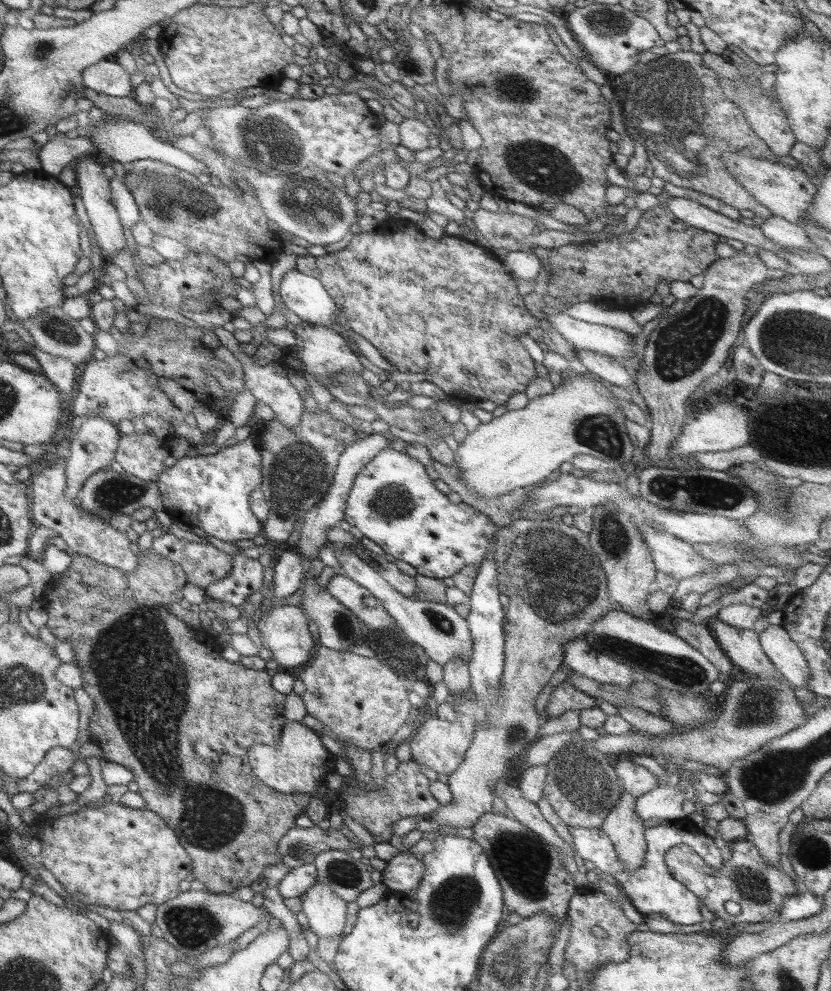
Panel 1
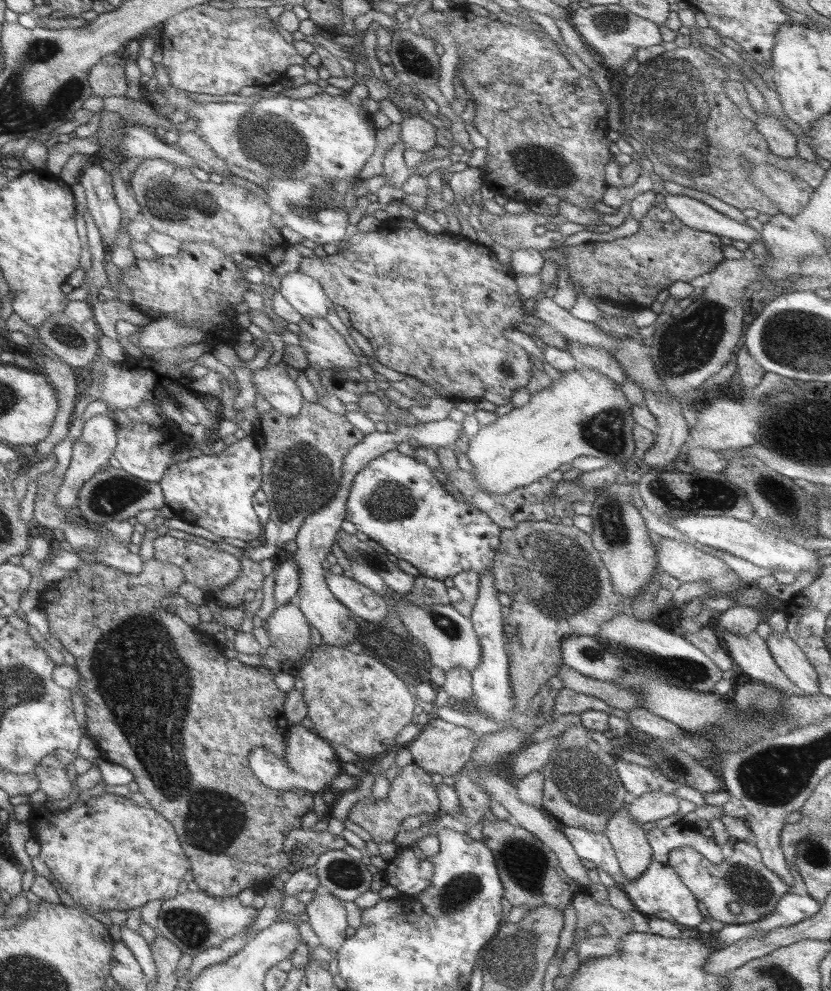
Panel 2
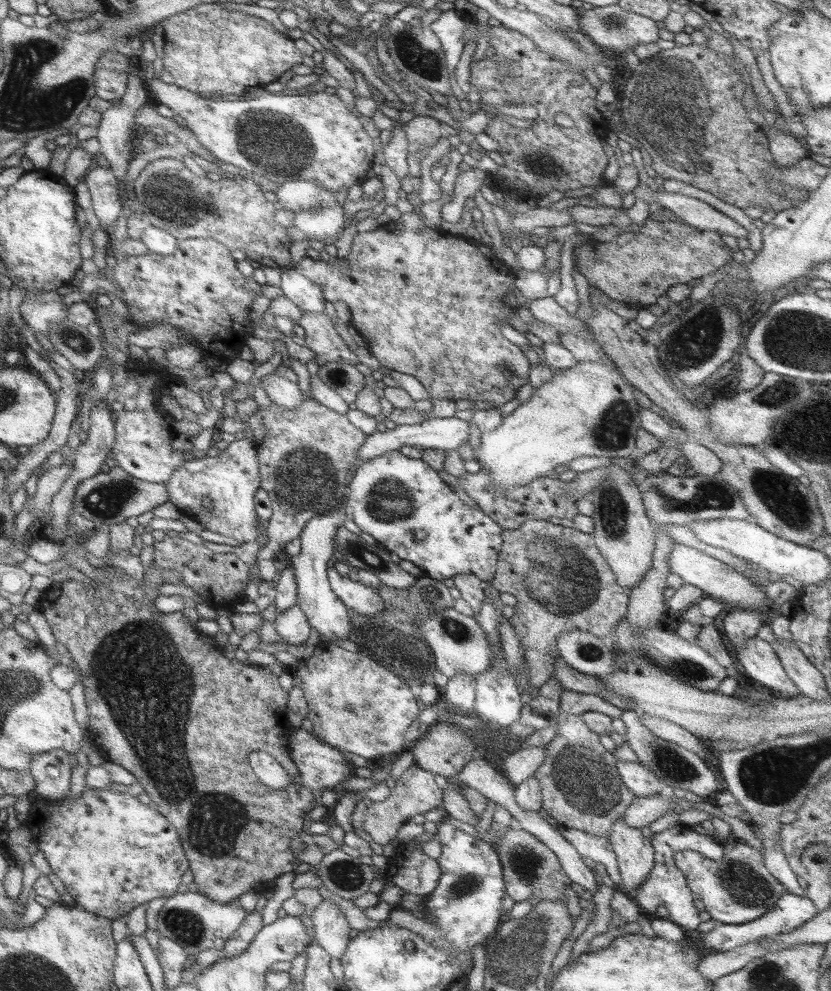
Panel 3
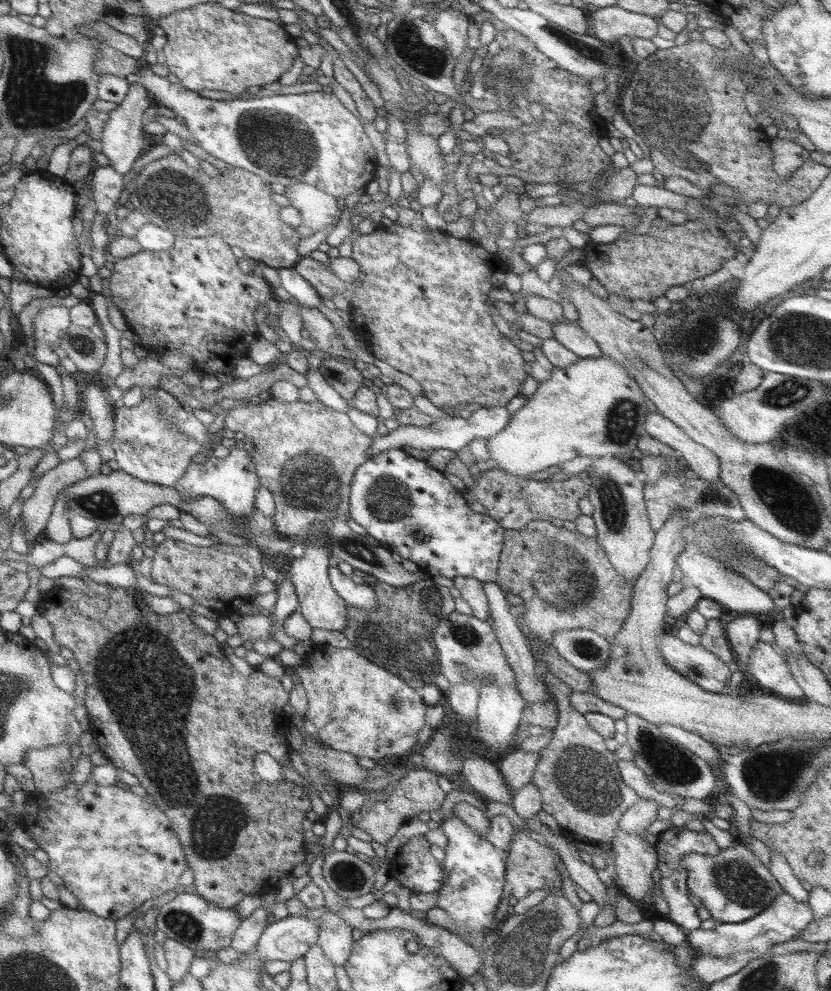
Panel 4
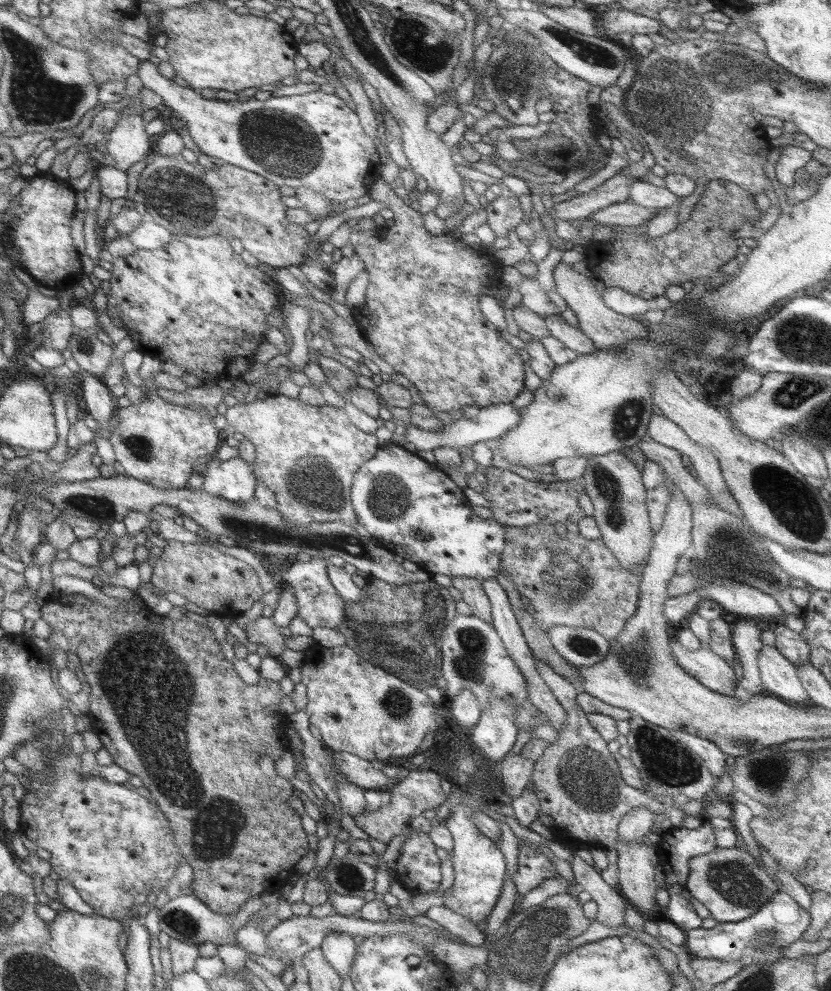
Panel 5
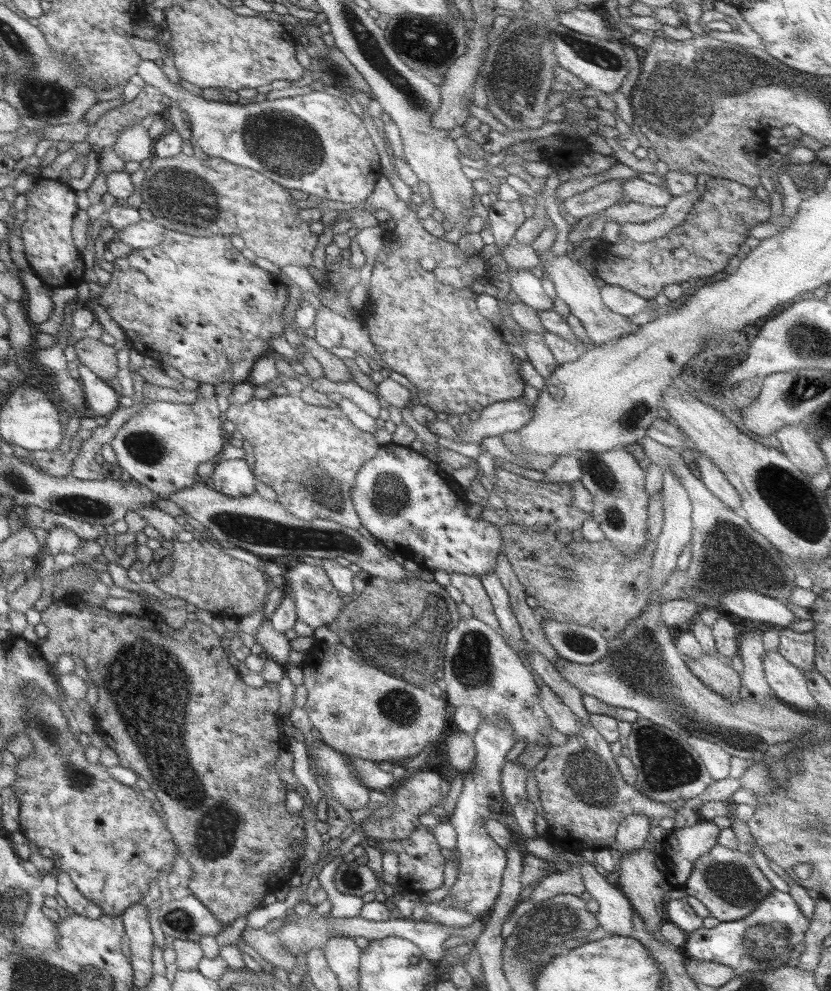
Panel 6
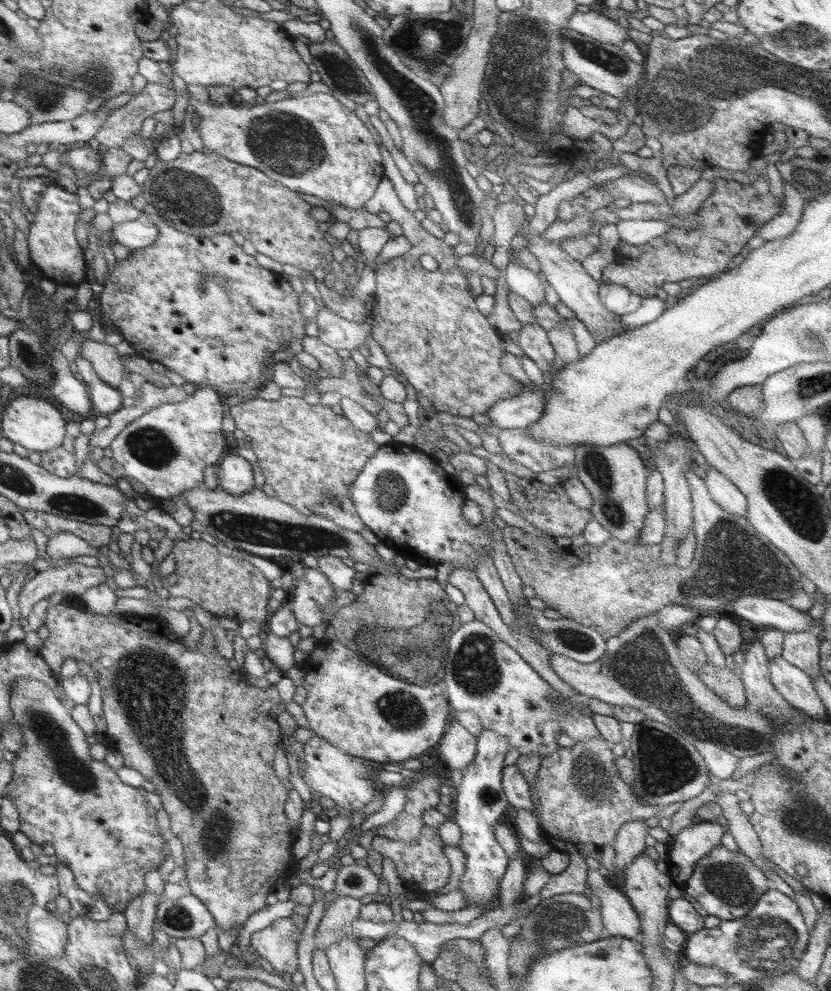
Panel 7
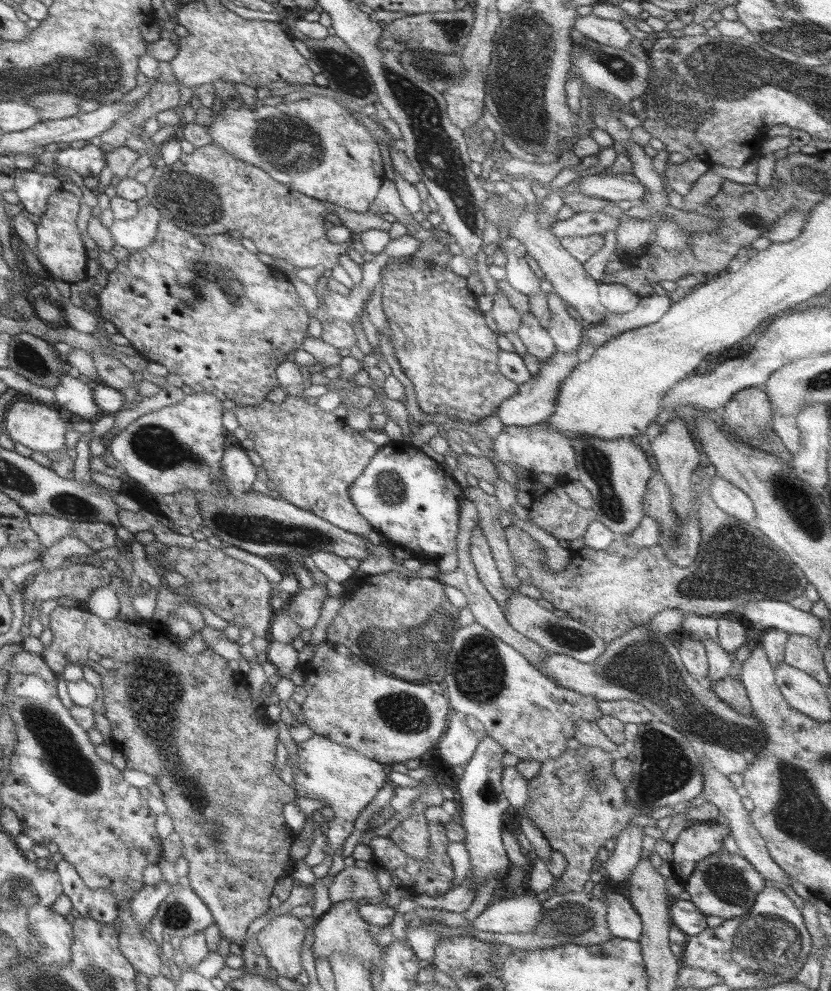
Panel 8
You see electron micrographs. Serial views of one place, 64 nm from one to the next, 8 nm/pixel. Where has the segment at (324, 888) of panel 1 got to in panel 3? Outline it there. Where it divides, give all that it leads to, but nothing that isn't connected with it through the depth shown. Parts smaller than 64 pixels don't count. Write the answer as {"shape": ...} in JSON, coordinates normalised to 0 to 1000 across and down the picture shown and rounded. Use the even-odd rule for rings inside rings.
{"shape":[[[389,908],[384,914],[377,916],[377,920],[372,920],[372,928],[377,932],[379,945],[377,953],[384,953],[398,967],[410,967],[422,949],[422,934],[415,930],[410,918],[396,908]]]}

